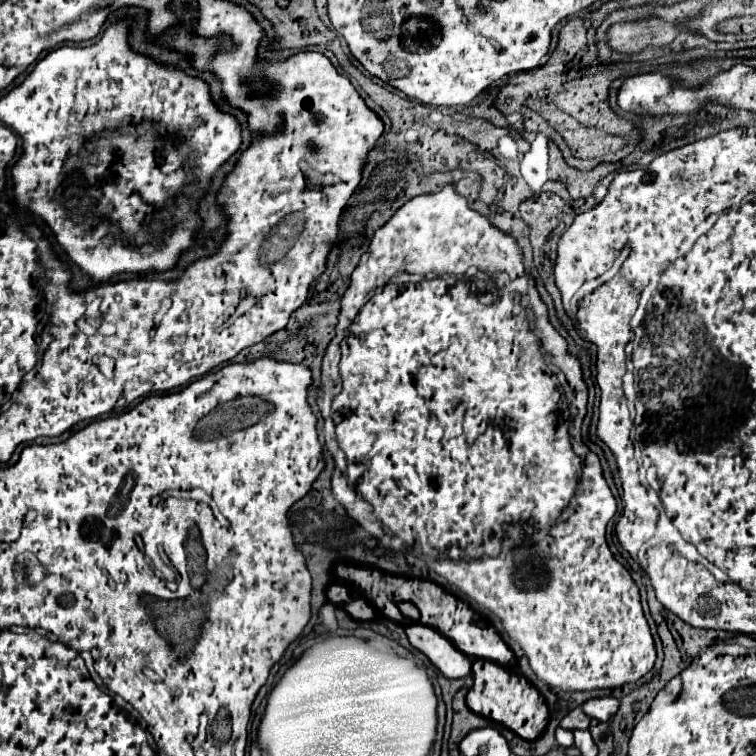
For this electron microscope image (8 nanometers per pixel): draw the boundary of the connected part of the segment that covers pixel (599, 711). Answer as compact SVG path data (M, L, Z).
M594 698L594 700L588 700L586 704L582 704L582 710L590 718L608 722L618 712L618 704L620 704L620 700L616 700L616 698Z

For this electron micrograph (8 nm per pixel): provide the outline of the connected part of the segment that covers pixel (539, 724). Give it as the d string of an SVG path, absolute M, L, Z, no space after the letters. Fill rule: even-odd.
M476 660L472 666L472 674L474 684L466 696L466 704L474 714L480 714L514 730L524 740L536 740L544 734L550 716L548 706L544 696L530 684L528 678L524 678L522 674L514 674L490 660Z

